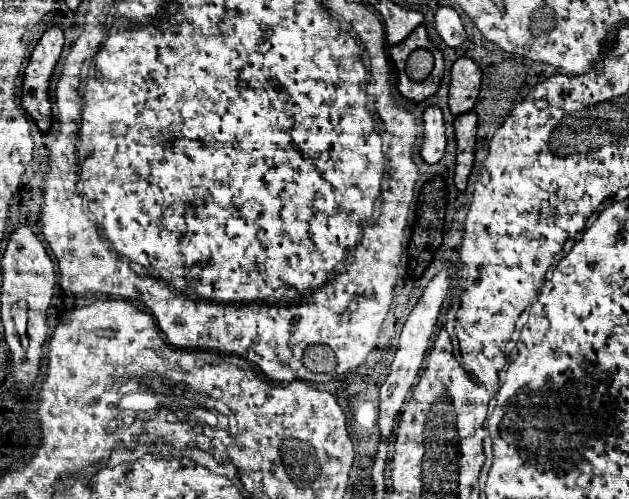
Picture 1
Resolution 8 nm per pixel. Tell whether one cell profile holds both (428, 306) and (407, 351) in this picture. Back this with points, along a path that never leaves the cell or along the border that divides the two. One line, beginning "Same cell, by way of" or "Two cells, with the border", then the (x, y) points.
Same cell, by way of (426, 329)

